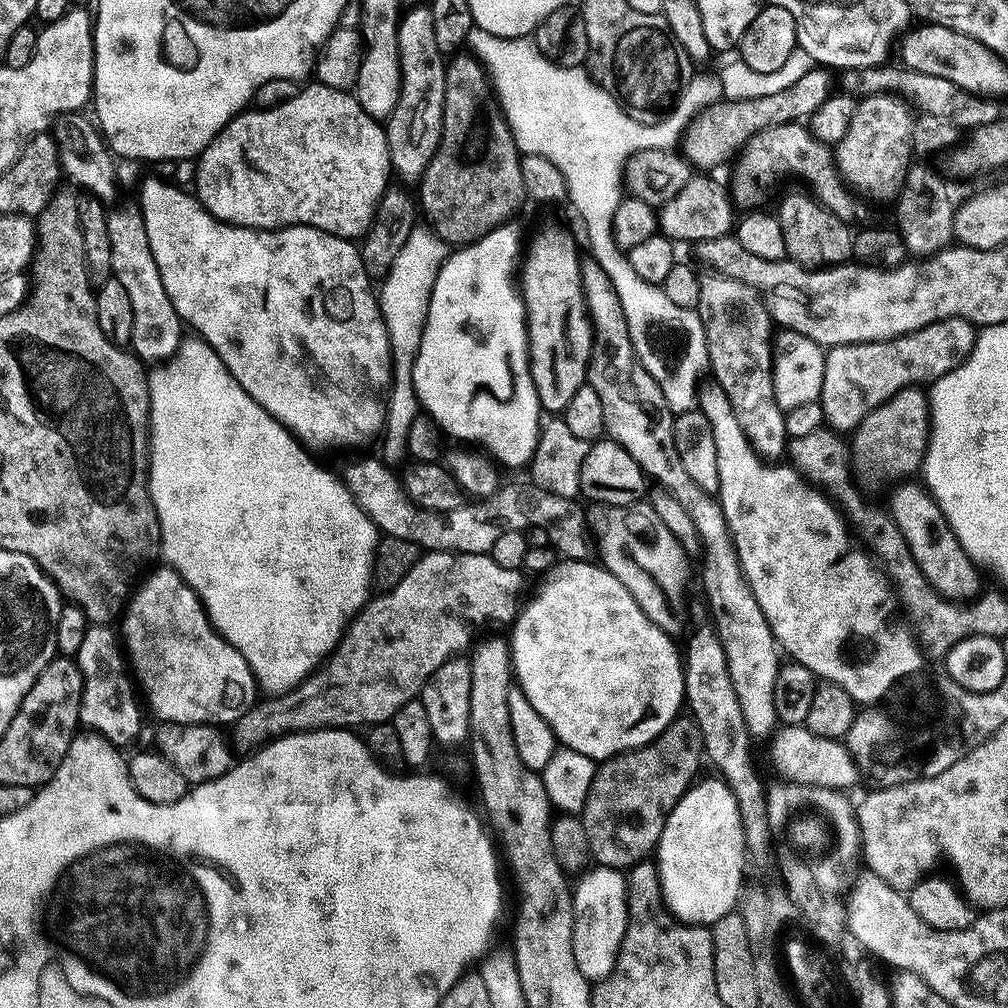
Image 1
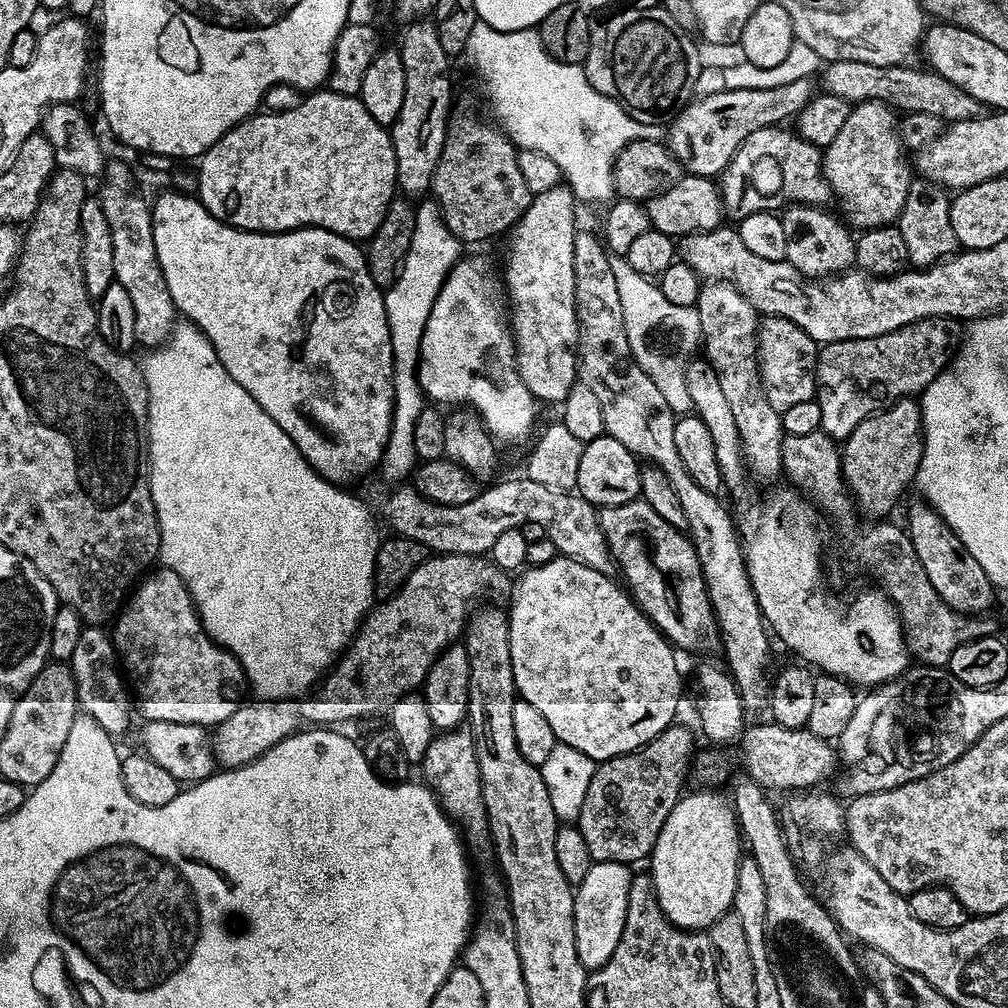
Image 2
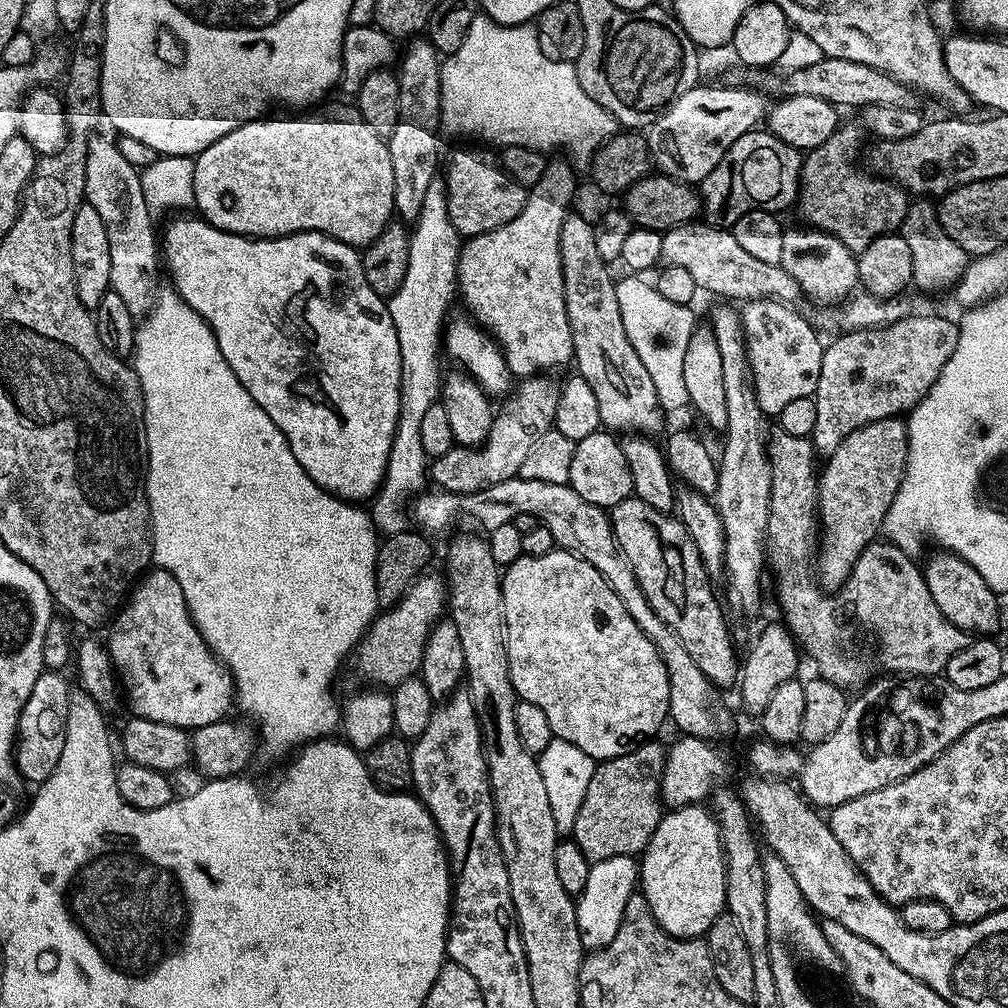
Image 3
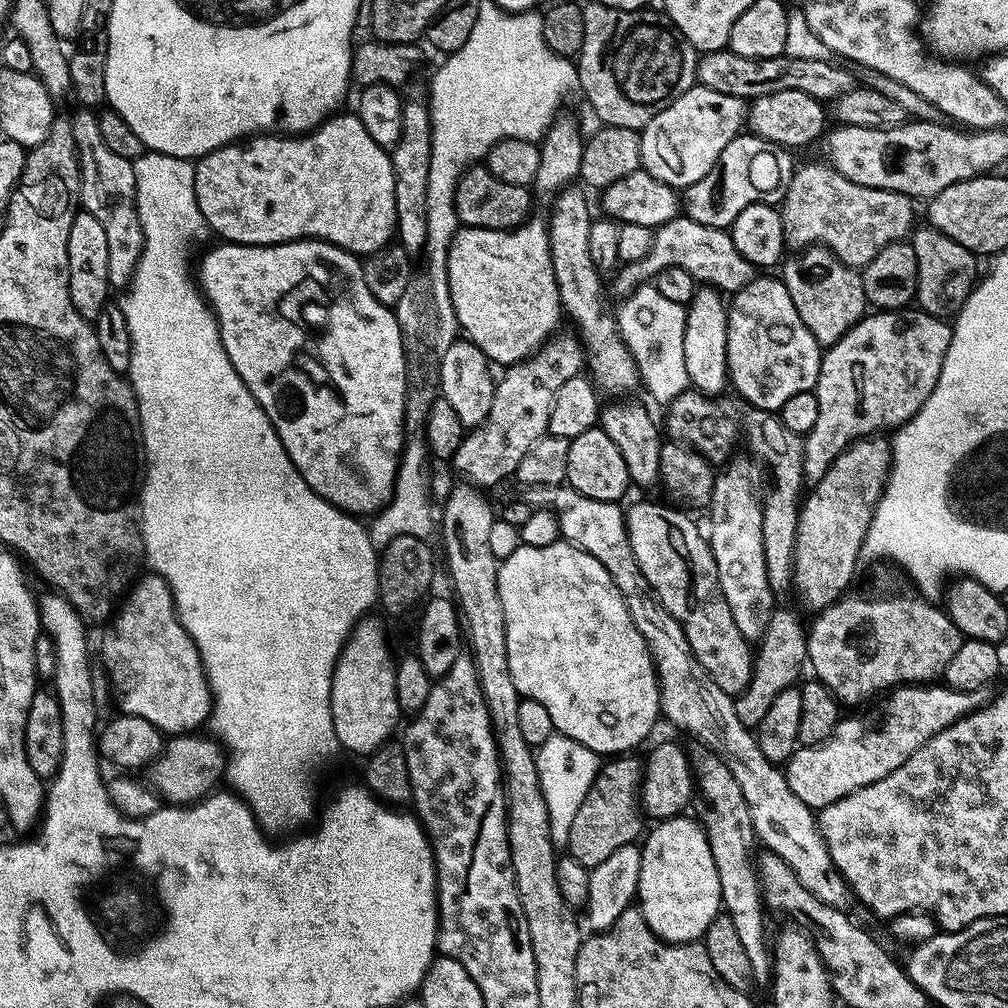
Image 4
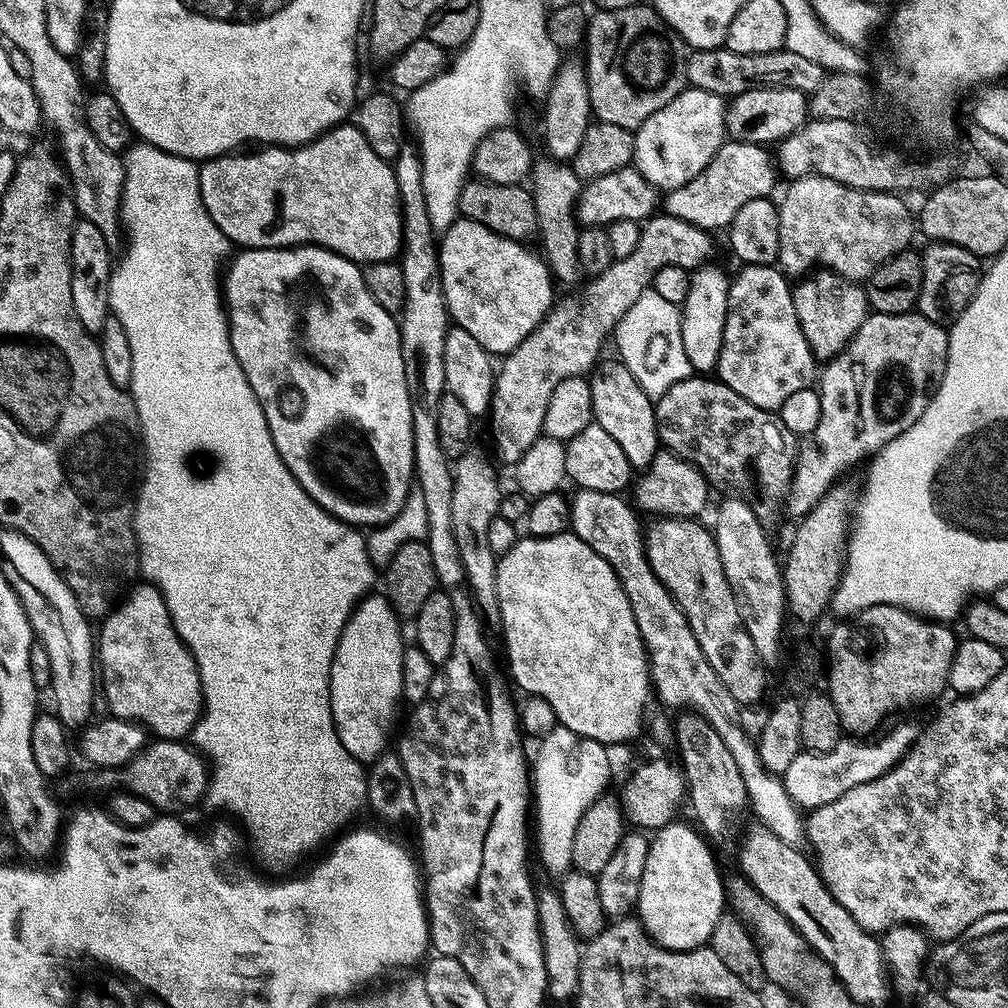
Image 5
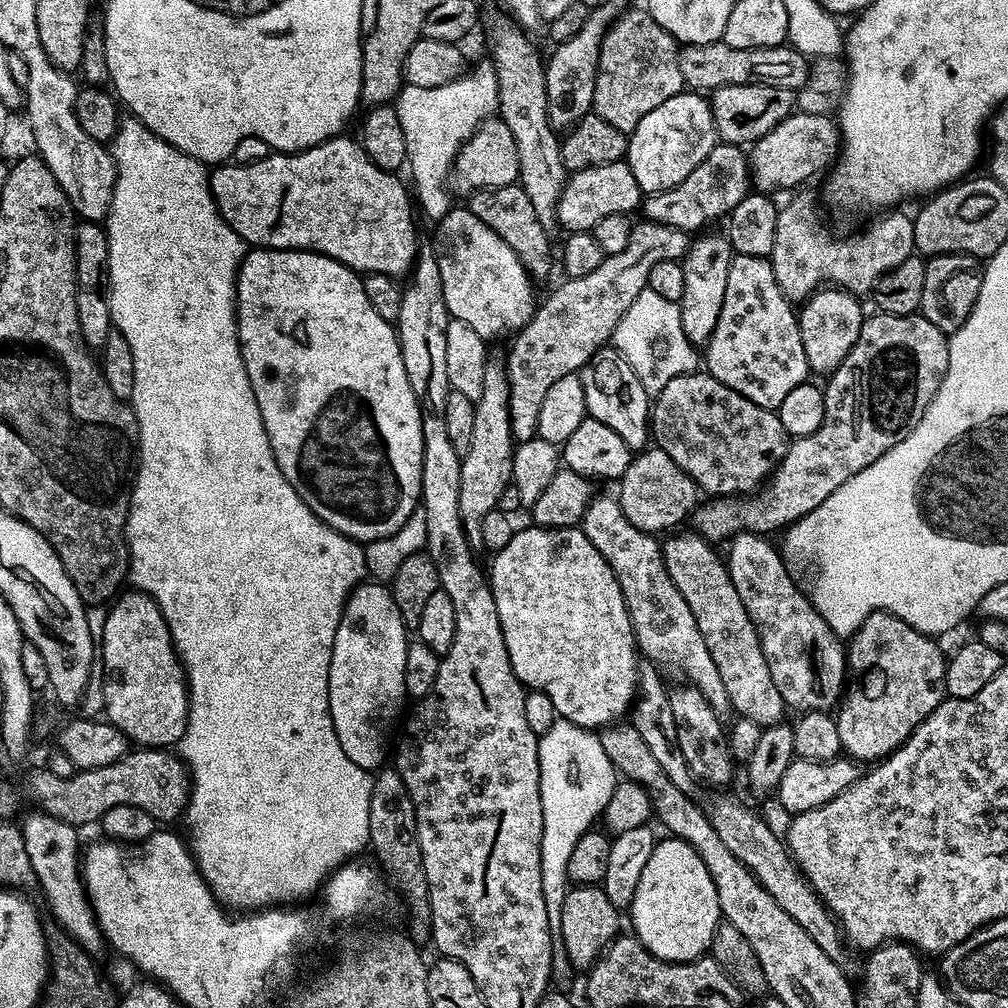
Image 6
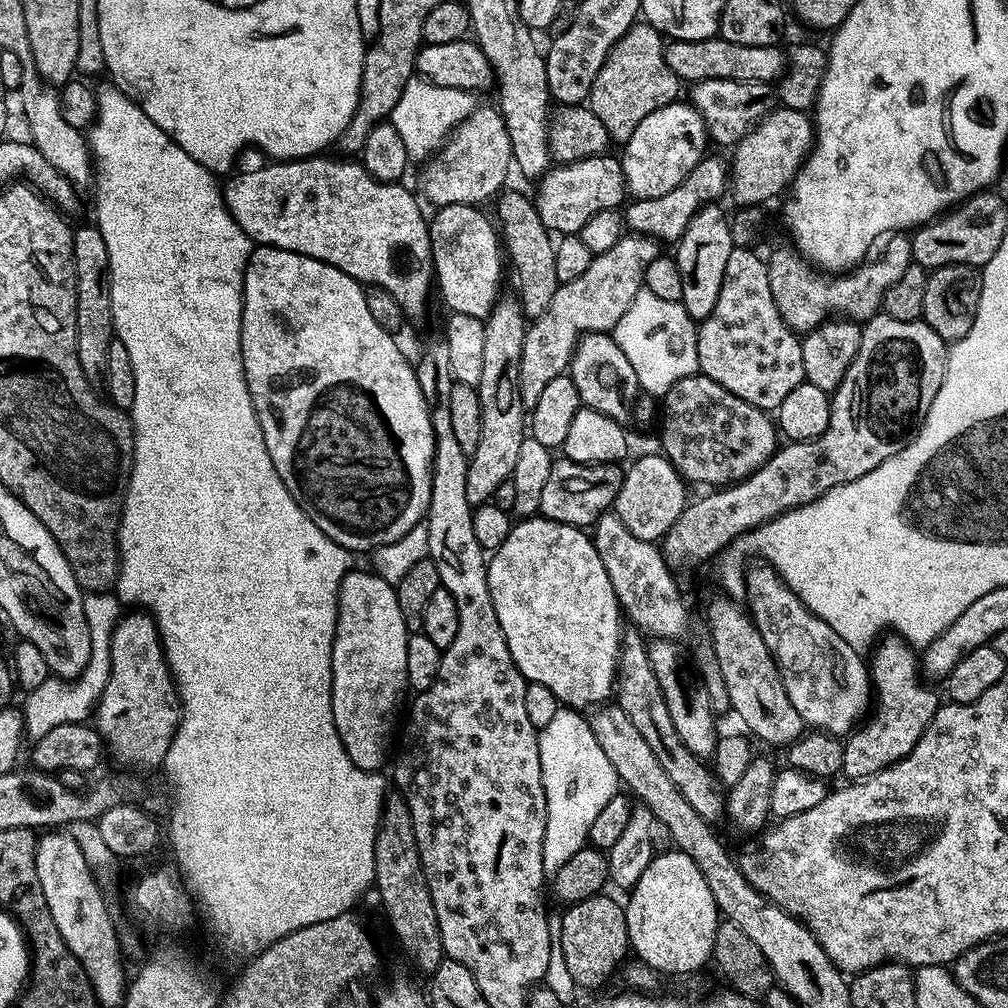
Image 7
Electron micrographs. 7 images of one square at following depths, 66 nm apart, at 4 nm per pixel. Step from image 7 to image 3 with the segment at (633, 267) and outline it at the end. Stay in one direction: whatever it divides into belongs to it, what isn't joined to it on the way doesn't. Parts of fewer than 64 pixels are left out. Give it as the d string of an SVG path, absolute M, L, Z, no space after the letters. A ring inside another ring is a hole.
M693 222L672 228L662 235L661 261L670 266L686 266L689 274L694 274L697 289L724 296L728 302L747 302L750 300L782 300L785 304L795 305L802 293L798 282L781 264L762 262L754 254L746 251L738 238L727 228L718 228L707 222ZM548 374L523 377L507 393L503 401L505 404L501 408L499 405L498 411L493 415L490 434L482 446L454 446L442 454L442 458L431 461L431 483L445 492L467 494L481 492L490 486L498 486L498 482L519 476L522 461L530 446L534 446L534 442L538 442L538 438L542 438L542 434L546 434L555 425L560 389L557 381L552 381L552 378Z

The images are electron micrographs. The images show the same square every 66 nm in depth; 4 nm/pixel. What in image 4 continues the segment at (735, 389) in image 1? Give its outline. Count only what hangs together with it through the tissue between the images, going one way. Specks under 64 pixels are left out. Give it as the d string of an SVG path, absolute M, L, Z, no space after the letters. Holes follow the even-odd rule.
M732 458L727 461L726 467L717 475L714 482L714 490L712 491L712 503L710 505L710 513L712 512L712 532L708 536L708 544L712 547L712 553L714 554L714 562L718 566L718 582L722 586L722 594L726 598L726 602L730 606L730 614L734 614L734 623L738 625L738 630L742 630L742 634L749 642L759 641L763 636L765 628L768 627L772 616L772 599L774 599L774 593L770 582L768 581L768 575L766 574L766 554L764 553L764 547L762 546L762 500L758 495L758 484L756 488L756 480L752 477L752 468L744 460L736 460Z

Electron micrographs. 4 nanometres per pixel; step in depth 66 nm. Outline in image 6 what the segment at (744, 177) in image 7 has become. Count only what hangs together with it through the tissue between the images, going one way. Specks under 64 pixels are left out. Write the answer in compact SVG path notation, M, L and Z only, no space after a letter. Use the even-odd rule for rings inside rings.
M796 110L787 116L770 134L758 138L750 148L750 180L759 191L776 194L779 188L799 189L811 176L835 161L842 141L837 121L831 115L819 116Z

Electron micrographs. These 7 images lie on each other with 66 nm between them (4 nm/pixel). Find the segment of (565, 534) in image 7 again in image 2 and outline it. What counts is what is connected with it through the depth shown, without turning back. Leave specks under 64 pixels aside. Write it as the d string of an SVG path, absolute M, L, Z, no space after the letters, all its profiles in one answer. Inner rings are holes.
M557 554L550 562L525 567L515 577L510 588L512 609L508 608L506 612L510 630L510 658L514 666L514 682L519 699L530 702L530 706L534 706L534 710L538 710L538 714L542 714L542 718L550 722L550 730L554 730L559 743L574 746L574 750L582 750L582 754L586 754L591 760L597 762L609 760L627 752L635 752L636 749L649 744L655 736L660 732L665 732L677 719L676 707L680 704L680 672L676 669L675 654L677 653L673 645L669 643L664 633L641 612L639 604L632 599L631 595L623 587L620 589L615 584L616 582L613 577L603 576L598 570L582 562Z

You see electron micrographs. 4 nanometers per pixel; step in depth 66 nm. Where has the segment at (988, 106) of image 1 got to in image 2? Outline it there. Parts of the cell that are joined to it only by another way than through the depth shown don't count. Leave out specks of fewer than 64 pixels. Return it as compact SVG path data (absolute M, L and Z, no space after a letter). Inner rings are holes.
M833 60L823 65L819 83L824 83L823 91L830 96L847 100L849 105L861 104L863 100L877 100L883 104L891 104L893 109L901 113L921 112L934 114L941 122L953 120L974 120L981 115L982 105L966 90L954 86L954 82L946 82L931 70L923 67L912 68L902 64L890 66L874 66L870 62L850 62L849 60Z

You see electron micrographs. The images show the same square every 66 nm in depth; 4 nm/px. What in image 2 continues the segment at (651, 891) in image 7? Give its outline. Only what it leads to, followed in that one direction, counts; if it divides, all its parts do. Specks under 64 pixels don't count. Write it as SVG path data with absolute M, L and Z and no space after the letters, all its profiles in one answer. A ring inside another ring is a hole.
M716 790L700 791L704 792L689 791L681 795L674 810L670 810L670 818L666 818L650 857L652 885L666 918L672 924L689 930L707 930L723 912L731 909L742 855L742 833L737 827L733 805L712 792Z

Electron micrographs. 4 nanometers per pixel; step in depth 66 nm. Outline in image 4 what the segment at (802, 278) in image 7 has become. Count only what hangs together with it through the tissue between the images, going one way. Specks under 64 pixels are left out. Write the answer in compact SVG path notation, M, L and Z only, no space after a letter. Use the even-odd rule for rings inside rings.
M827 162L804 164L792 173L792 181L779 205L784 243L789 249L811 248L813 244L832 251L843 264L857 270L886 246L904 240L913 231L911 196L890 190L858 186Z

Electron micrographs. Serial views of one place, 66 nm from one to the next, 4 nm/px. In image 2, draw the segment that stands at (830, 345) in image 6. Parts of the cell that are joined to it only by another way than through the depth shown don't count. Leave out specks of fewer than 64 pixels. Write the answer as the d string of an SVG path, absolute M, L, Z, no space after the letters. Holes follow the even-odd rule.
M789 204L780 216L782 231L786 233L784 259L804 276L827 278L849 271L856 263L856 242L849 225L824 211L828 210L811 204Z

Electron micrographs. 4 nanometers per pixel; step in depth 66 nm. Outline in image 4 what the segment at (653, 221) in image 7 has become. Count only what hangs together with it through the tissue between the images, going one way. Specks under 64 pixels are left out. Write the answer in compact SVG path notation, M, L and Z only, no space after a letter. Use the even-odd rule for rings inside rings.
M741 134L735 136L718 154L718 162L714 162L714 170L694 182L682 192L682 212L694 222L702 222L702 226L731 229L734 218L746 210L746 206L755 204L779 205L792 181L794 163L793 153L781 148L779 144L770 142L761 136Z

